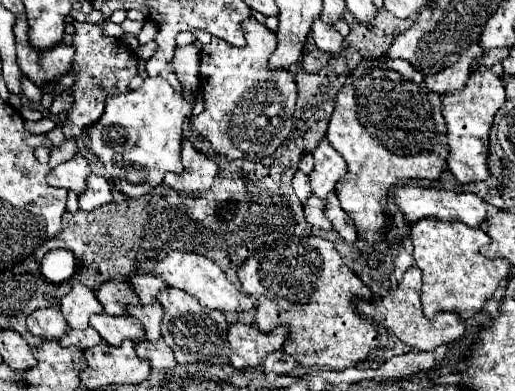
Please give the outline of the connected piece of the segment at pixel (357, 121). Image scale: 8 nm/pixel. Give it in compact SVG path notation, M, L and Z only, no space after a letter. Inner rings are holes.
M372 57L362 59L362 63L350 73L344 87L336 93L334 111L328 125L328 141L330 145L344 157L346 175L338 181L336 197L340 207L354 219L358 235L366 243L376 243L386 231L386 195L398 183L408 179L430 179L436 181L440 173L446 169L448 155L448 139L446 139L446 123L440 113L442 97L430 91L424 83L424 75L416 71L404 59L390 57Z

